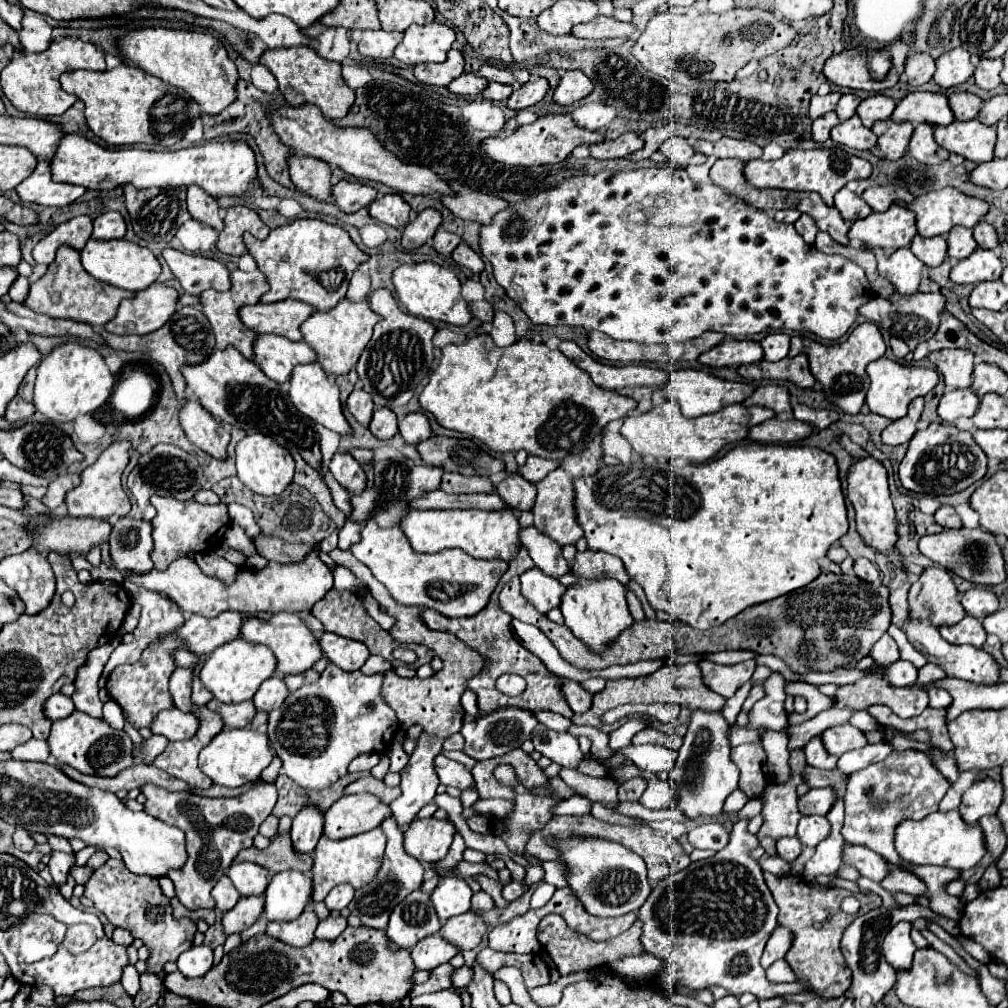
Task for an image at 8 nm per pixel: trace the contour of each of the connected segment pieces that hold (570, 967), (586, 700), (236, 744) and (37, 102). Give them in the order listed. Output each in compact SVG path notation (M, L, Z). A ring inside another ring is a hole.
M547 914L539 924L539 942L543 944L543 950L553 959L561 976L567 976L573 972L587 972L591 968L597 968L601 964L609 964L609 962L625 958L629 954L641 954L639 936L641 936L641 922L639 920L635 922L633 928L625 930L625 934L619 934L617 938L611 938L605 942L595 942L595 940L571 930L565 924L563 916L559 916L559 914Z
M561 680L563 682L563 694L571 706L571 710L575 714L583 714L591 708L591 700L593 700L593 694L583 690L577 682L573 680Z
M237 728L237 730L223 730L219 732L199 754L199 768L205 772L213 784L237 788L247 782L255 782L261 778L261 772L271 764L273 754L269 750L267 736L249 730L249 728Z
M63 38L59 42L51 42L51 46L41 54L15 50L13 60L1 72L1 90L19 112L31 116L59 116L77 102L77 96L71 96L61 88L59 76L77 68L105 70L105 52L101 52L93 42L85 42L81 38Z

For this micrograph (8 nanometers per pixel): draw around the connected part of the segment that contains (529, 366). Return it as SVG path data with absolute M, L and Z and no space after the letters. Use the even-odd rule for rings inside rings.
M481 334L481 336L475 336L471 338L469 342L465 344L451 344L451 346L445 346L443 348L443 356L435 368L435 372L431 374L431 380L429 384L423 388L421 396L419 396L419 404L425 412L431 412L435 416L435 420L449 430L457 430L457 432L473 436L477 440L481 440L489 450L493 452L517 452L517 450L525 450L533 456L541 456L541 458L565 458L569 454L579 454L587 448L587 444L613 420L619 420L619 418L625 418L629 416L631 410L635 410L635 400L629 400L627 396L621 396L617 392L611 392L611 390L599 390L593 380L589 380L589 374L587 372L581 372L573 362L569 362L567 356L563 356L559 350L549 350L545 344L535 344L535 342L529 342L529 340L519 340L507 348L499 348L491 336L487 334Z

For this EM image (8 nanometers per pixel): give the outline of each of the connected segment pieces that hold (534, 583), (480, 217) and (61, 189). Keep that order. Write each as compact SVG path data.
M533 568L531 572L521 574L521 594L537 612L547 614L561 604L565 586Z
M449 182L453 188L451 196L441 196L441 204L449 208L457 218L461 220L473 220L479 224L489 224L491 216L505 208L505 200L489 194L481 194L477 190L471 190L467 186L461 186L457 182Z
M39 160L37 168L25 182L21 182L15 192L23 202L33 202L41 206L67 206L85 194L85 188L53 182L49 176L49 162Z

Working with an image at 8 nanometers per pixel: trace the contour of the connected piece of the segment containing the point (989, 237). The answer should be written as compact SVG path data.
M983 220L973 228L973 236L975 236L979 248L989 248L989 250L993 250L995 246L999 246L999 240L997 240L997 232L995 232L995 228L993 228L991 224L983 222Z

